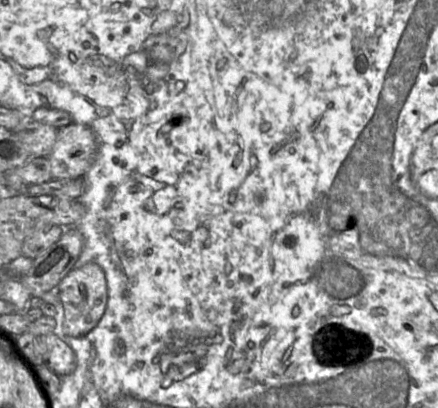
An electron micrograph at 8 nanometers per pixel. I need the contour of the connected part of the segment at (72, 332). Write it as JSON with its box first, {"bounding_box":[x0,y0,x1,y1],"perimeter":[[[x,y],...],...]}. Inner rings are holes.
{"bounding_box":[57,263,108,337],"perimeter":[[[95,263],[74,267],[57,287],[64,308],[62,337],[81,337],[93,330],[104,315],[108,292],[103,269]]]}

